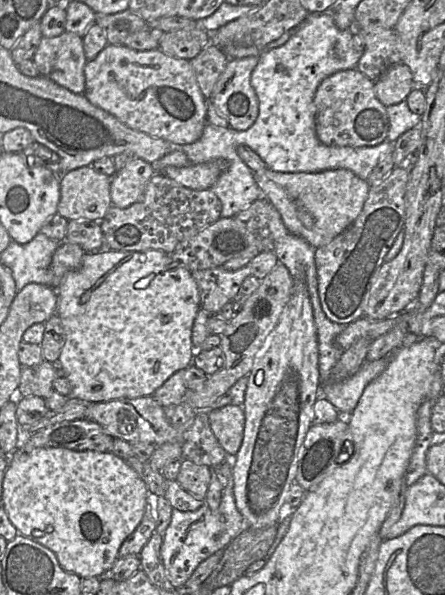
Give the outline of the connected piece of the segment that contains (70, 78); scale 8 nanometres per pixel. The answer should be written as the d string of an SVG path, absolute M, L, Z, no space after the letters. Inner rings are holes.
M64 31L56 37L42 37L32 60L39 75L73 93L84 94L87 59L81 36Z

